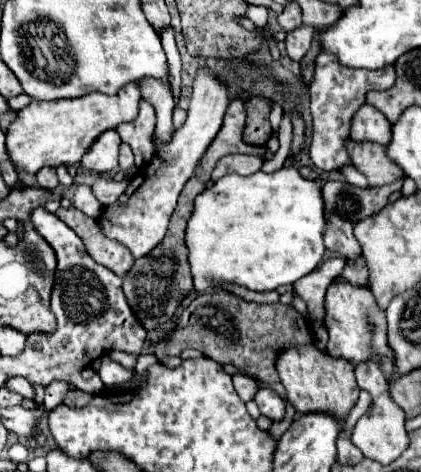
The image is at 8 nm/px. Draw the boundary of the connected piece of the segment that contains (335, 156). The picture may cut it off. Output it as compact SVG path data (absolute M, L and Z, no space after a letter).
M321 52L315 60L313 80L309 84L311 94L311 114L313 114L313 134L309 156L313 164L321 170L339 170L343 164L351 164L343 140L349 136L351 116L353 112L365 104L365 94L369 90L387 90L395 82L393 66L385 66L381 70L353 70L337 64L333 56Z

